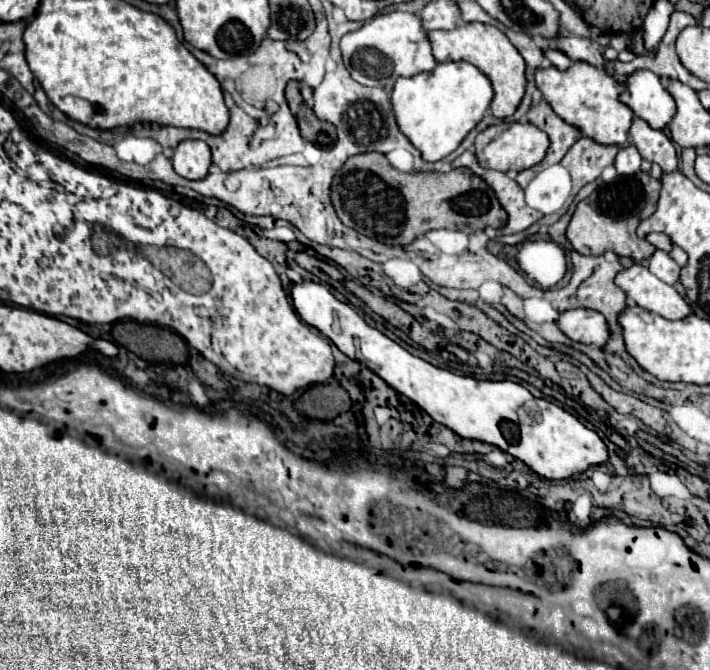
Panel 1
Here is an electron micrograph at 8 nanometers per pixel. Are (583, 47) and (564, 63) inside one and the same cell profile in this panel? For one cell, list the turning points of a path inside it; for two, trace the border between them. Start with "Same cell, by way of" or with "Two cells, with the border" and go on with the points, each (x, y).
Two cells, with the border (545, 46), (551, 47), (555, 50), (559, 50), (559, 52), (563, 52), (565, 56), (569, 57), (569, 60), (571, 60), (572, 63)

